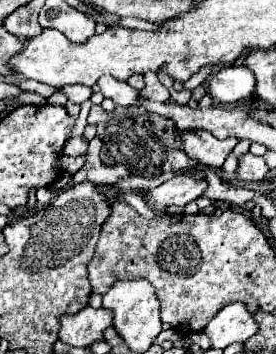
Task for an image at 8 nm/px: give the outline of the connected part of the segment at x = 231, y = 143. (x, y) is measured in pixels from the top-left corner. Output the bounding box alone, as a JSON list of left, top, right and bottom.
[180,130,238,168]

